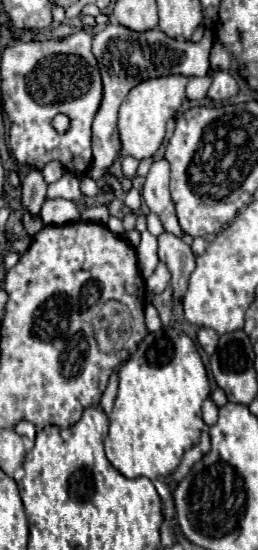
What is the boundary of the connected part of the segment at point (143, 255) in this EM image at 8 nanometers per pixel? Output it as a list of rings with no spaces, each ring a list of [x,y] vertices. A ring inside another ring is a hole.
[[[148,230],[142,232],[142,242],[140,246],[136,248],[136,254],[138,254],[138,264],[140,264],[140,270],[142,270],[142,276],[148,278],[152,276],[156,264],[158,264],[158,244],[156,244],[156,236],[152,236]]]

